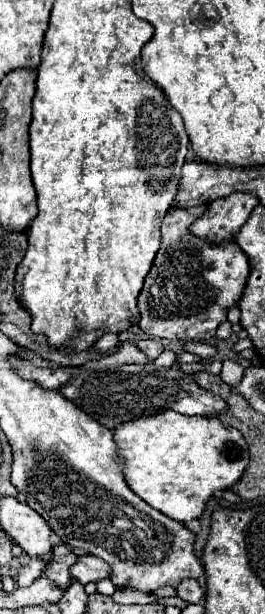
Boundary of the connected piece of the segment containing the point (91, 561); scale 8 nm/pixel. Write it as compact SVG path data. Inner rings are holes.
M85 555L85 557L79 557L79 561L71 567L71 575L81 585L99 583L103 579L109 579L111 567L107 567L107 563L103 563L103 559L95 555Z

